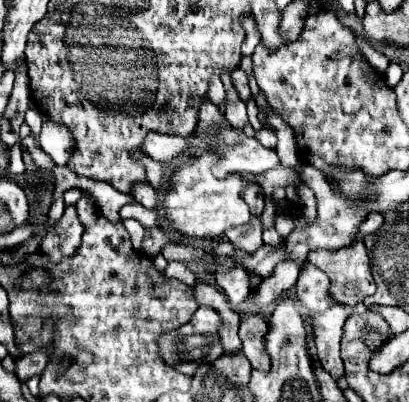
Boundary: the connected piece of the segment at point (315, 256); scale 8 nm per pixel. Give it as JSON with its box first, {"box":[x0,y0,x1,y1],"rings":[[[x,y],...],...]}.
{"box":[308,240,376,306],"rings":[[[358,240],[352,248],[336,252],[312,250],[308,252],[308,260],[328,274],[332,282],[332,296],[346,306],[356,306],[366,296],[372,296],[376,292],[376,284],[370,272],[370,260],[366,258],[366,246],[362,240]]]}

